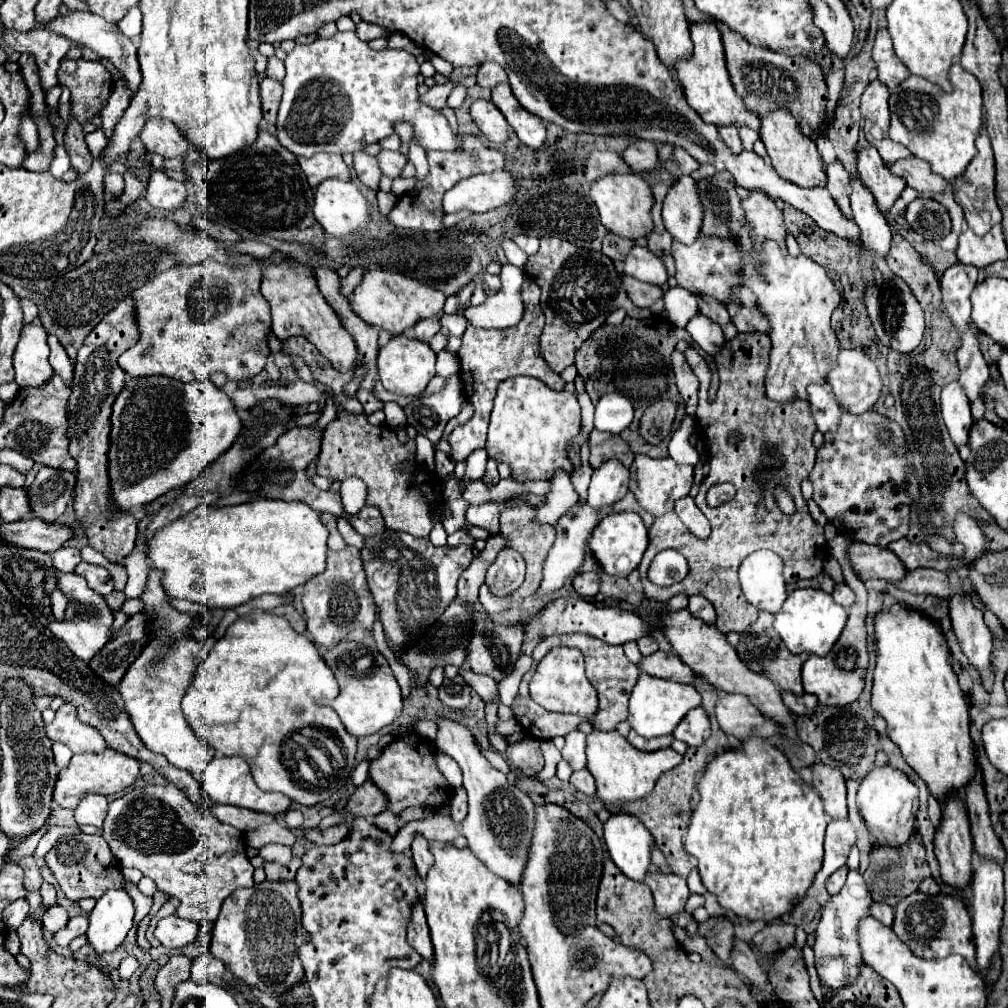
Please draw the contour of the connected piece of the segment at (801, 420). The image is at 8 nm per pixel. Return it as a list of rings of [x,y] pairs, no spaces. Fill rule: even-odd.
[[[742,332],[732,340],[726,340],[722,350],[714,356],[714,364],[720,376],[720,388],[714,404],[708,400],[706,378],[702,378],[698,392],[696,424],[702,436],[708,440],[708,464],[710,472],[700,484],[696,506],[712,524],[712,534],[706,540],[691,535],[683,527],[676,514],[664,514],[654,520],[650,528],[650,544],[640,562],[640,578],[648,600],[666,602],[674,594],[700,594],[706,596],[716,608],[716,628],[722,634],[744,634],[758,618],[758,610],[748,604],[740,590],[738,566],[740,562],[762,548],[768,548],[782,556],[788,582],[802,578],[814,578],[822,572],[822,560],[826,558],[824,530],[808,514],[808,506],[800,494],[800,482],[808,478],[814,468],[816,448],[812,446],[812,434],[816,426],[810,418],[810,406],[806,400],[788,400],[786,404],[770,400],[764,392],[768,372],[770,340],[764,332]],[[730,432],[740,434],[740,442],[730,444]],[[718,482],[730,482],[736,488],[736,496],[716,508],[706,504],[706,490]],[[776,488],[784,488],[796,504],[796,512],[786,516],[776,504]],[[662,550],[678,550],[690,566],[688,576],[668,588],[648,582],[646,572],[652,558]]]

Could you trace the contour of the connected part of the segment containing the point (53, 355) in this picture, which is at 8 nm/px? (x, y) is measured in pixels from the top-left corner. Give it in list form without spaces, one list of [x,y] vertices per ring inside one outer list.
[[[48,336],[48,346],[50,346],[50,366],[52,366],[52,370],[70,386],[72,376],[74,376],[72,360],[68,358],[66,350],[60,346],[56,336]]]

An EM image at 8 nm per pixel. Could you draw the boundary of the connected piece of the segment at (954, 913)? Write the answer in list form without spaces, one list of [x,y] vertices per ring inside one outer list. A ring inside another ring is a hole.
[[[920,890],[912,892],[906,896],[896,908],[894,908],[894,924],[892,930],[896,936],[908,944],[908,948],[918,956],[926,960],[940,960],[950,954],[960,954],[966,958],[966,962],[982,976],[986,984],[986,996],[994,990],[994,984],[998,982],[1002,974],[1002,956],[996,952],[992,956],[992,964],[988,970],[976,968],[976,954],[974,954],[974,938],[972,938],[972,928],[970,928],[970,914],[964,906],[964,902],[958,896],[948,896],[948,894],[924,894]]]

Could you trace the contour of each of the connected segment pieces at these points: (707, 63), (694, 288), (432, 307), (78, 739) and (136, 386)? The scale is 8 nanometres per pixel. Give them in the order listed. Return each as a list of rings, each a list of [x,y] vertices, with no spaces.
[[[704,22],[704,24],[694,24],[690,32],[692,32],[692,42],[694,42],[694,54],[688,62],[676,64],[676,76],[680,80],[688,106],[694,108],[698,116],[708,124],[758,128],[760,126],[758,116],[746,108],[742,96],[738,96],[738,92],[734,90],[734,84],[724,64],[724,44],[722,44],[722,36],[718,28],[710,22]]]
[[[700,236],[692,246],[684,246],[674,240],[672,256],[676,260],[676,280],[678,286],[692,294],[708,294],[718,302],[728,302],[732,298],[732,288],[740,286],[738,270],[742,266],[740,244],[734,240],[722,240],[716,236]]]
[[[370,270],[364,274],[362,282],[354,288],[350,306],[364,322],[384,328],[392,336],[398,336],[398,334],[404,334],[408,328],[412,328],[418,320],[424,320],[424,318],[430,318],[430,316],[442,312],[444,302],[446,302],[446,296],[440,290],[436,290],[420,280],[408,278],[408,276],[402,276],[396,272]]]
[[[64,704],[56,710],[56,718],[46,726],[46,734],[52,740],[66,744],[74,754],[100,752],[106,748],[100,732],[78,720],[76,708],[72,708],[72,704]]]
[[[166,376],[126,380],[126,386],[118,394],[112,408],[108,458],[110,458],[110,486],[114,506],[120,510],[140,510],[158,496],[162,496],[164,492],[186,486],[236,442],[236,436],[240,436],[240,428],[242,418],[238,416],[232,400],[210,380],[188,384]]]

